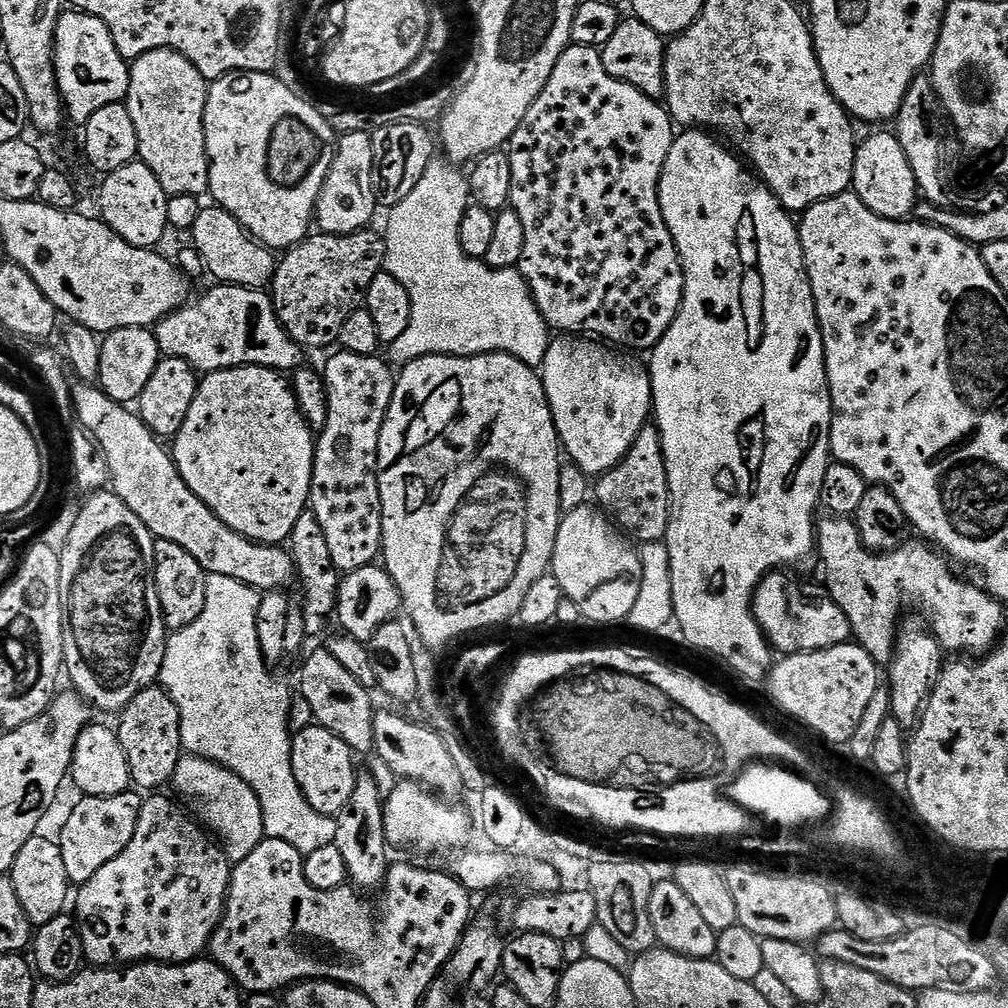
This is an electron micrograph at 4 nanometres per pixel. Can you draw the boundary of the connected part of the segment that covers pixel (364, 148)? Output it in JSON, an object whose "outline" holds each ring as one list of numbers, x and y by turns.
{"outline":[[351,132,340,136,336,145,334,162,322,194,318,194,315,223,320,224,319,231,330,236,341,236,351,232,367,229,372,215,378,209,376,191,374,190,374,142,372,132]]}

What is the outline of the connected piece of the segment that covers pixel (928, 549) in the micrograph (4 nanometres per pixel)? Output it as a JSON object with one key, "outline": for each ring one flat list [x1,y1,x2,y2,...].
{"outline":[[825,515,816,526,816,548,820,552,820,564,824,567,826,591,838,606,842,606,842,614,850,618,850,626,855,643,861,644,878,662,891,661,896,647,898,627,896,619,900,616,904,604,917,604,924,611,927,627,939,642,941,648,952,654,984,654,999,641,1004,628,1005,605,995,600,975,583,967,584,952,573,953,565,931,543,905,542,892,552,869,552,860,540,855,523,851,519]]}

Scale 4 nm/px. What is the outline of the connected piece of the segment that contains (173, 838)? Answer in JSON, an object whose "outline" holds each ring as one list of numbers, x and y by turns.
{"outline":[[152,794,152,796,143,801,138,814,138,822,134,830,134,838,126,846,126,850,122,850,122,854,118,854,118,858,110,858,110,862,106,862,106,866,102,866,102,870,98,870,98,874,94,874,92,878,87,880,85,884,79,885,77,894,74,896,74,915,78,921,78,931,84,947,84,958,89,965,92,966,127,966,129,964,139,964,141,962,159,962,161,964,185,964,188,960,197,959,201,955,200,952,209,947,212,932,220,924,220,918,224,915,224,901,228,894,228,883,232,877,233,865,224,854,224,849,219,843,187,811,183,812,179,808,181,805,175,799,167,800,166,797,160,796,164,794]]}

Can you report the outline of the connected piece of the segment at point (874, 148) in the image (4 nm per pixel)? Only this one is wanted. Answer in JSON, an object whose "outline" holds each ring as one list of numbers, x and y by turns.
{"outline":[[895,131,876,132,859,141,854,162,851,191,874,214,887,220,907,220,916,211,918,189,910,158,898,142]]}

